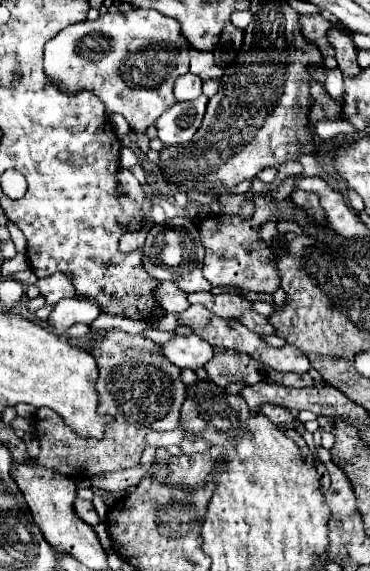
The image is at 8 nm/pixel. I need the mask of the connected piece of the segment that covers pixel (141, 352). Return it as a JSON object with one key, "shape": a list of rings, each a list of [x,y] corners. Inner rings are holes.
{"shape":[[[89,327],[89,333],[99,335],[99,339],[87,349],[87,353],[93,353],[99,367],[95,389],[101,405],[97,411],[113,417],[105,429],[105,439],[93,439],[91,443],[87,437],[73,433],[73,429],[69,429],[69,425],[65,425],[61,417],[55,417],[55,411],[47,407],[37,409],[35,417],[35,431],[41,445],[37,457],[39,465],[51,467],[71,479],[87,479],[137,465],[145,449],[147,433],[173,431],[179,425],[179,411],[185,399],[185,383],[179,379],[179,367],[163,357],[157,343],[119,329]]]}

